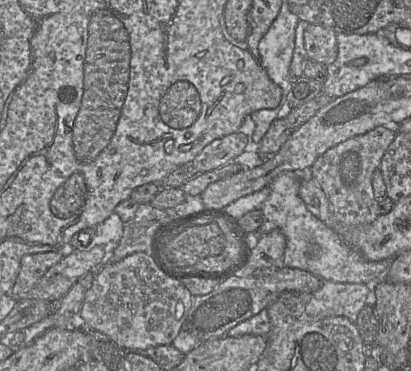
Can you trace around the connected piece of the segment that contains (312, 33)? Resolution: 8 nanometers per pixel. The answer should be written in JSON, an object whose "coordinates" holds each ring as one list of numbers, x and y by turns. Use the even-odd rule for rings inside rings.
{"coordinates":[[309,24,304,31,307,57,325,66,332,64,337,57,336,32,324,25]]}

